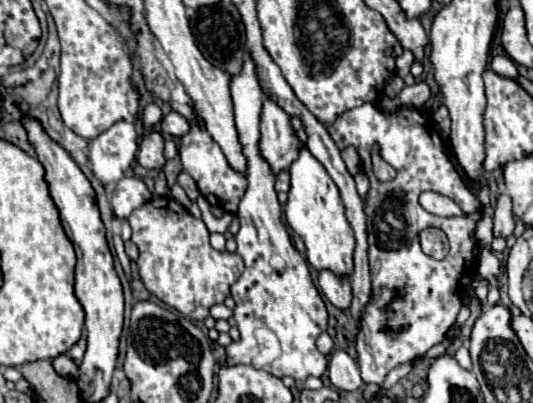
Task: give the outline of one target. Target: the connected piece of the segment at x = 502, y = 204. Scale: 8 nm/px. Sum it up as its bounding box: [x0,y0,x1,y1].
[493,194,515,238]

